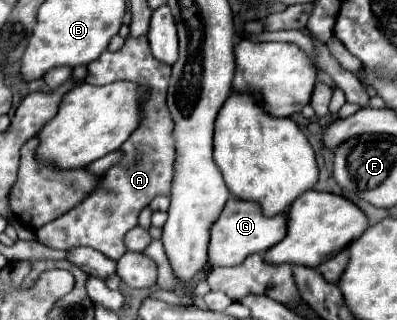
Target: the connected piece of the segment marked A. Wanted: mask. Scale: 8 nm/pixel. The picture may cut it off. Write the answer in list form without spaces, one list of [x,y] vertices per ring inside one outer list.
[[[128,39],[124,47],[116,53],[106,51],[98,61],[88,65],[86,83],[90,85],[108,85],[116,81],[130,81],[138,85],[146,85],[146,99],[142,101],[144,117],[136,131],[124,143],[122,159],[114,163],[94,189],[82,203],[64,213],[62,217],[46,223],[36,231],[38,241],[52,249],[72,249],[72,247],[92,247],[104,253],[110,259],[120,259],[126,253],[124,235],[138,225],[138,213],[156,197],[170,195],[172,177],[174,177],[174,121],[168,113],[166,105],[166,89],[170,81],[170,65],[154,59],[146,39]]]

